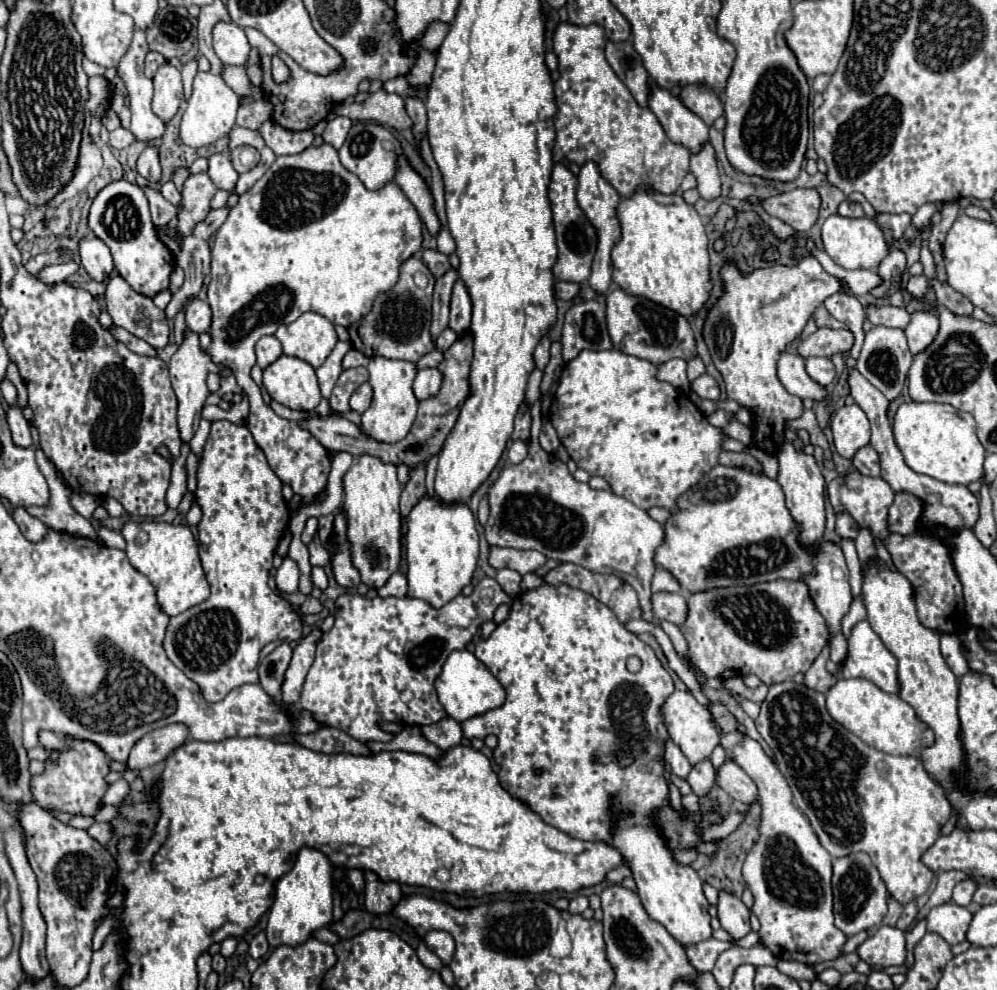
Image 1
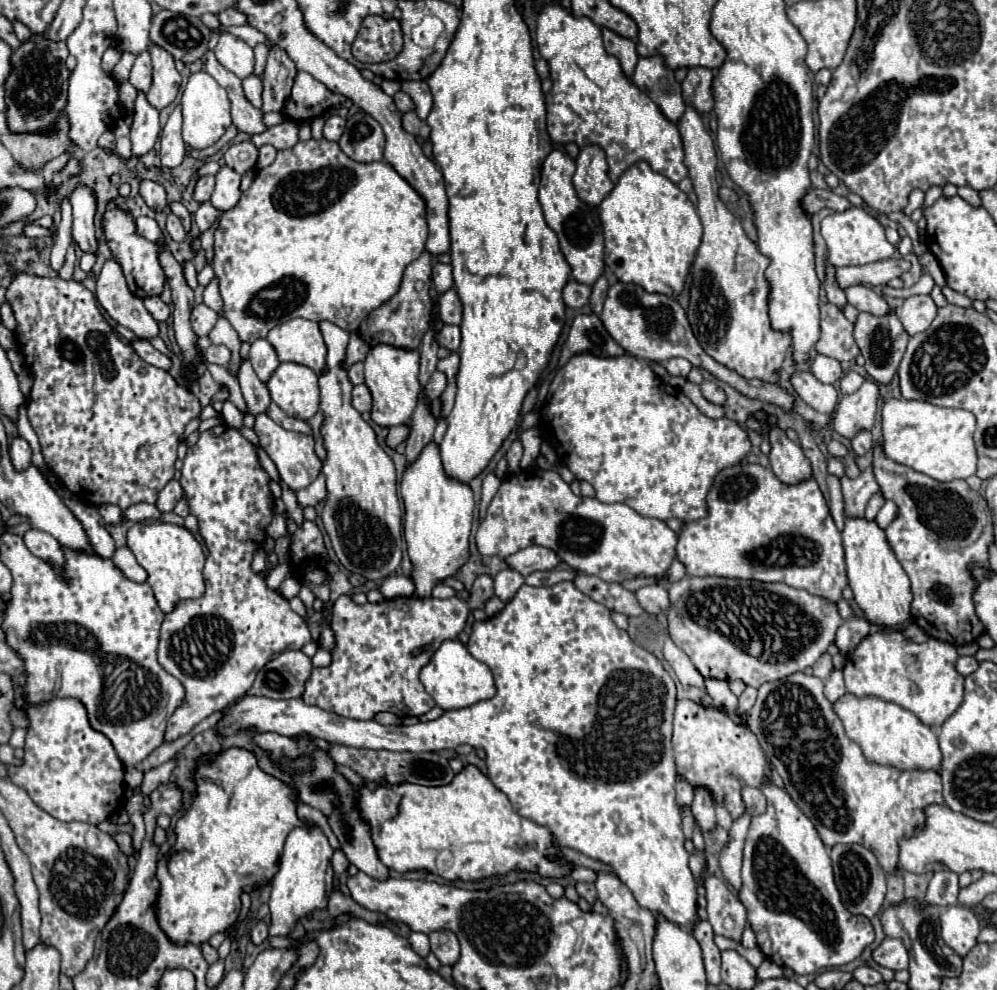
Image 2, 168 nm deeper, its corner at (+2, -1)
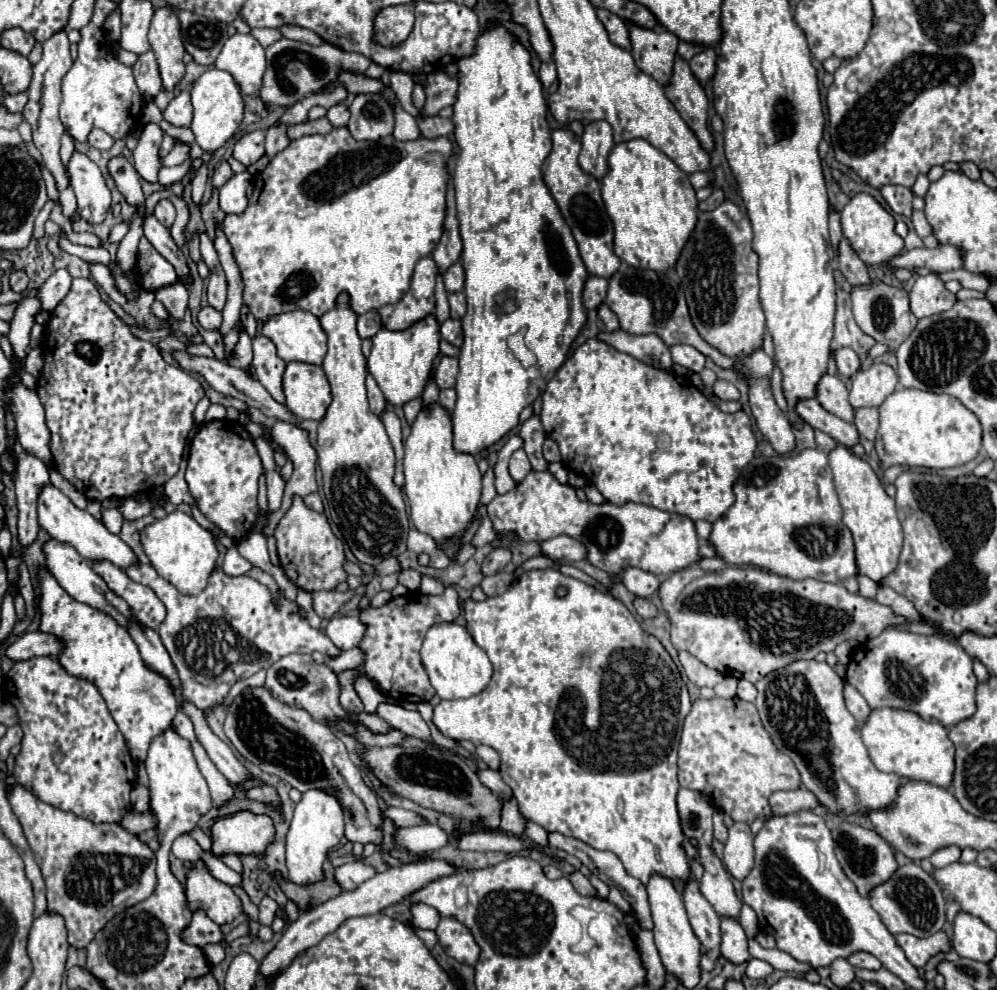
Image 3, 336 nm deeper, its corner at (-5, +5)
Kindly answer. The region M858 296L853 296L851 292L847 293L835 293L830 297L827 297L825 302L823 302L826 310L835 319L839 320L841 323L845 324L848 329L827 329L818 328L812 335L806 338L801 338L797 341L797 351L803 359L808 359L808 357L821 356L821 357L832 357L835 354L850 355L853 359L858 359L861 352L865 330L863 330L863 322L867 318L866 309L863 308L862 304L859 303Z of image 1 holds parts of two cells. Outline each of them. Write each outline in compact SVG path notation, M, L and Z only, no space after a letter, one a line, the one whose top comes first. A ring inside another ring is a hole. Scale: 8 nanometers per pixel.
M851 292L835 293L823 302L829 314L845 324L853 333L854 345L851 346L847 355L855 360L858 359L863 346L866 332L863 330L863 322L867 318L866 309L859 302L858 296L853 296Z
M818 328L812 335L797 341L797 351L803 359L821 356L832 357L835 354L847 355L854 345L853 333L848 329Z

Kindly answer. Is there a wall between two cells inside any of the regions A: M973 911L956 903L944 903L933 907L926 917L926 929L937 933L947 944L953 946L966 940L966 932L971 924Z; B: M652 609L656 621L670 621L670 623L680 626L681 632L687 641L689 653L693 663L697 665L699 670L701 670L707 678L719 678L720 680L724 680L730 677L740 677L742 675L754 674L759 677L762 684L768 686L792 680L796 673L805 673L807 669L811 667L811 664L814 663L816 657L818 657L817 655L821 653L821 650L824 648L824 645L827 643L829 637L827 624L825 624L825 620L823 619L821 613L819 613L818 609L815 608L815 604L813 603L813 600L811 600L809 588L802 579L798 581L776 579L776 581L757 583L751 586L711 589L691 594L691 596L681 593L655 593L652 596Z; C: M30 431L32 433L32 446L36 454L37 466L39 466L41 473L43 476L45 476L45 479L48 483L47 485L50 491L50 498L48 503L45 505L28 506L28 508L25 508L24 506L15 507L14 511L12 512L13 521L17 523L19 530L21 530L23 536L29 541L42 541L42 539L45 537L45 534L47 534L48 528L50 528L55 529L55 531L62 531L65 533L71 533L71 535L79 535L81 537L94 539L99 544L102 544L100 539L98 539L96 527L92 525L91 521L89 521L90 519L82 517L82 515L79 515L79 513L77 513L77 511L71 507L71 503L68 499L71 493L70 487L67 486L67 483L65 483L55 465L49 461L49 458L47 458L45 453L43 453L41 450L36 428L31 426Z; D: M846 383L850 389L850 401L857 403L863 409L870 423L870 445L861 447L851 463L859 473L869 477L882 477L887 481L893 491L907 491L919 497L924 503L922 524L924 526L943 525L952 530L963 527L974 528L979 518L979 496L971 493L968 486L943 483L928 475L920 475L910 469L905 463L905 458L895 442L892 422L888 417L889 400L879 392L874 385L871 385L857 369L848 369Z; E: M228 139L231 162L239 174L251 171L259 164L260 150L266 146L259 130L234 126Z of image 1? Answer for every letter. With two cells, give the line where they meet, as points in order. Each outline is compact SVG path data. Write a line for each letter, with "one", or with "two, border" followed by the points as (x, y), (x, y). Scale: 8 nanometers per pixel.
A: one
B: two, border (687, 596), (687, 613), (680, 626)
C: two, border (27, 508), (37, 517), (47, 528)
D: two, border (870, 443), (879, 457), (881, 476)
E: two, border (259, 150), (245, 144), (236, 146), (230, 152)

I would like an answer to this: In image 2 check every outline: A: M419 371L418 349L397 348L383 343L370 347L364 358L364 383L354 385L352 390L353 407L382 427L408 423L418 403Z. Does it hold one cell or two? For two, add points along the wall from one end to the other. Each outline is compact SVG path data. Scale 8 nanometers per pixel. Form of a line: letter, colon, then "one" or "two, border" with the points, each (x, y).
A: two, border (364, 382), (371, 394), (371, 408), (368, 416)

